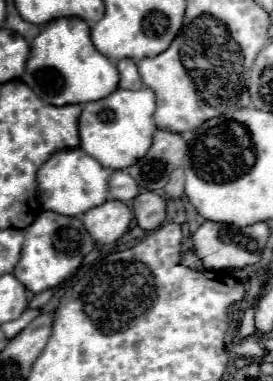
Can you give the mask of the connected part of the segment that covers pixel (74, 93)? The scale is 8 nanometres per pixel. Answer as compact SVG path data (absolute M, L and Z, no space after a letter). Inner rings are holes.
M60 18L46 24L46 28L32 40L32 52L22 74L28 84L44 102L54 106L86 104L102 100L118 88L116 64L100 54L90 40L90 26L80 18Z

